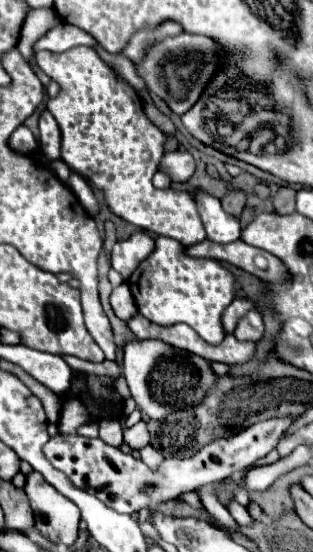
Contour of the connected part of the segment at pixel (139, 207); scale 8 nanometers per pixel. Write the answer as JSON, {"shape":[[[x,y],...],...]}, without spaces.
{"shape":[[[74,46],[62,54],[54,54],[48,50],[36,52],[36,64],[52,80],[56,80],[60,87],[57,97],[48,100],[48,110],[62,130],[62,160],[70,170],[82,174],[96,190],[104,194],[110,212],[138,228],[148,230],[150,234],[174,238],[184,246],[194,246],[206,240],[206,232],[192,197],[186,192],[173,189],[169,189],[169,193],[166,190],[158,190],[152,184],[152,176],[156,174],[164,155],[165,136],[148,122],[142,112],[142,102],[138,94],[130,88],[130,84],[116,78],[110,66],[100,60],[100,56],[90,46]]]}

